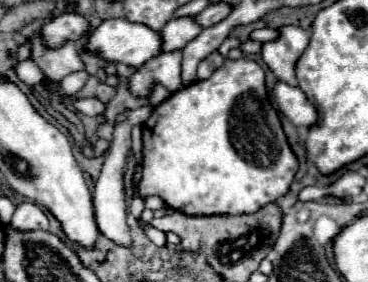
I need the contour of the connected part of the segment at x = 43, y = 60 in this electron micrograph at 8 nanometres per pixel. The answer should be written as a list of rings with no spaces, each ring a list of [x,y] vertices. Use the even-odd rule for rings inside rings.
[[[41,37],[33,41],[31,59],[39,65],[39,69],[53,81],[61,81],[65,75],[73,71],[81,71],[85,65],[81,61],[81,53],[71,41],[65,41],[61,47],[47,47]]]

